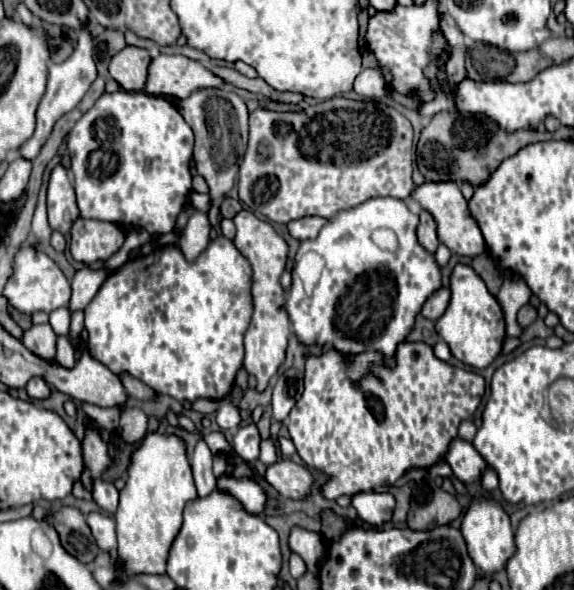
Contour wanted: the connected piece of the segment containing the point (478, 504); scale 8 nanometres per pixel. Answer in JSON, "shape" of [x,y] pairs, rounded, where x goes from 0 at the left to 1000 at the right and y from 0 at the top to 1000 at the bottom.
{"shape":[[[828,844],[824,854],[821,854],[821,861],[814,864],[814,871],[807,875],[803,905],[807,905],[810,919],[814,919],[817,946],[824,949],[824,956],[831,959],[831,966],[838,966],[841,973],[862,973],[862,969],[876,966],[880,956],[883,956],[883,949],[897,939],[894,895],[890,895],[887,875],[873,861],[873,854],[866,854],[862,847]]]}

